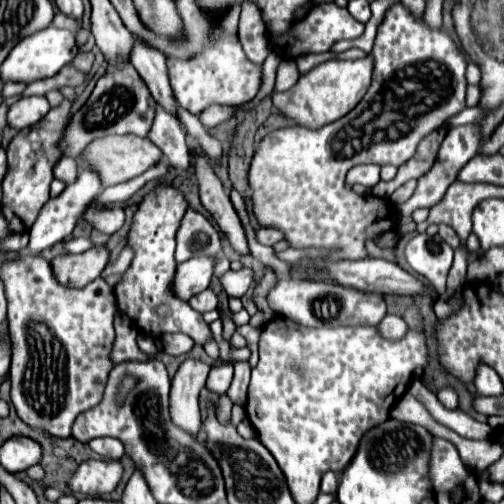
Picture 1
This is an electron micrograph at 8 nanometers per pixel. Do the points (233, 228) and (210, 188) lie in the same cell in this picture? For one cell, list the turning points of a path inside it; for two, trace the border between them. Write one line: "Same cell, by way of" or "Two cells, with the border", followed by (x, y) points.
Same cell, by way of (227, 207)

